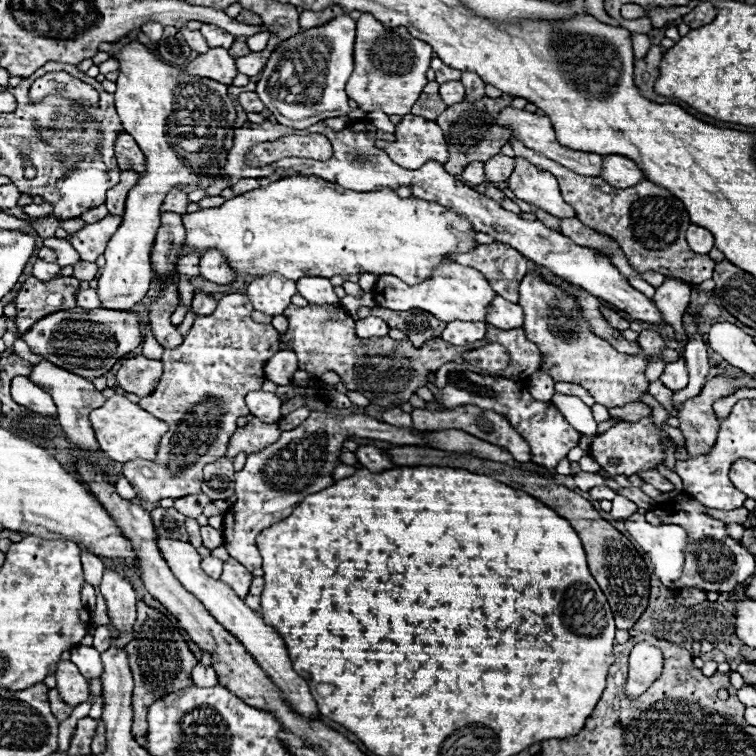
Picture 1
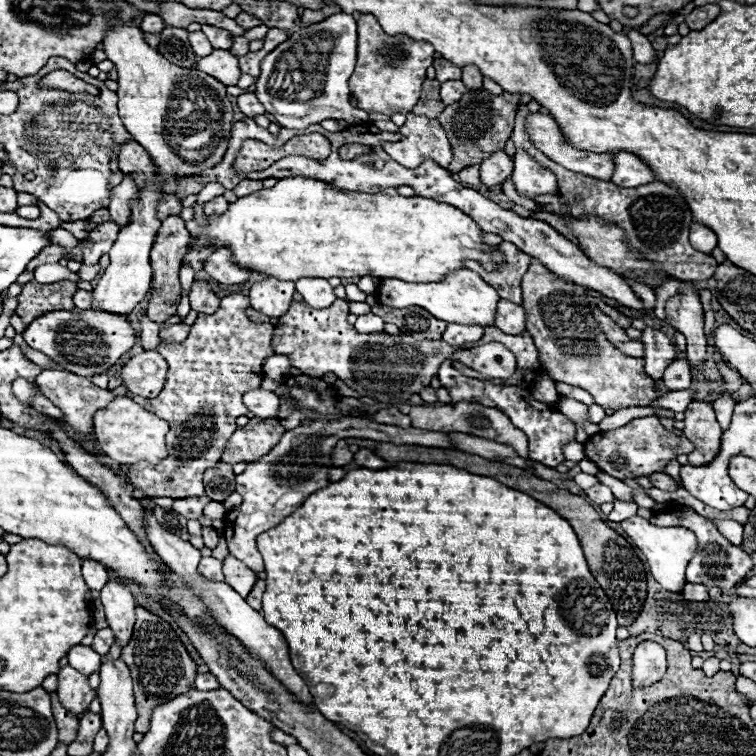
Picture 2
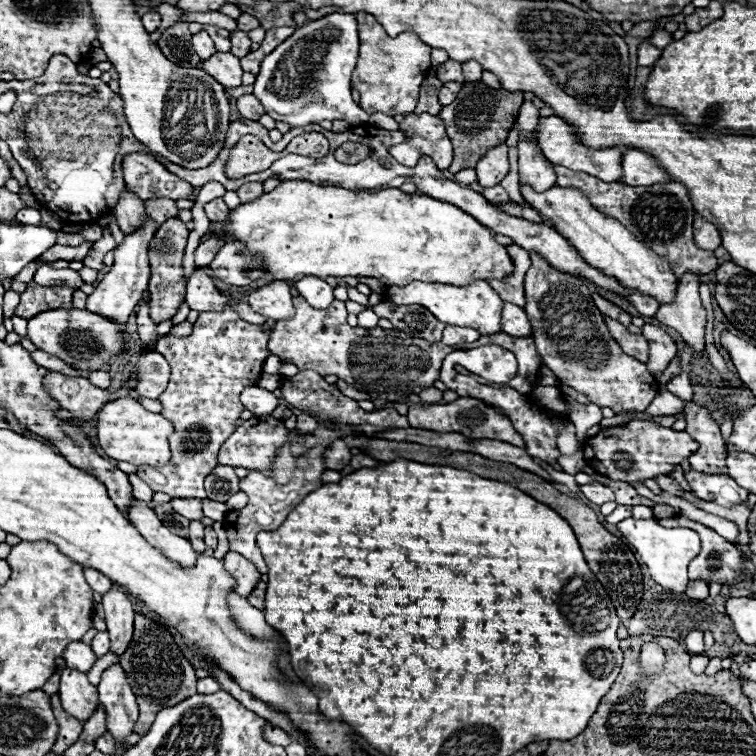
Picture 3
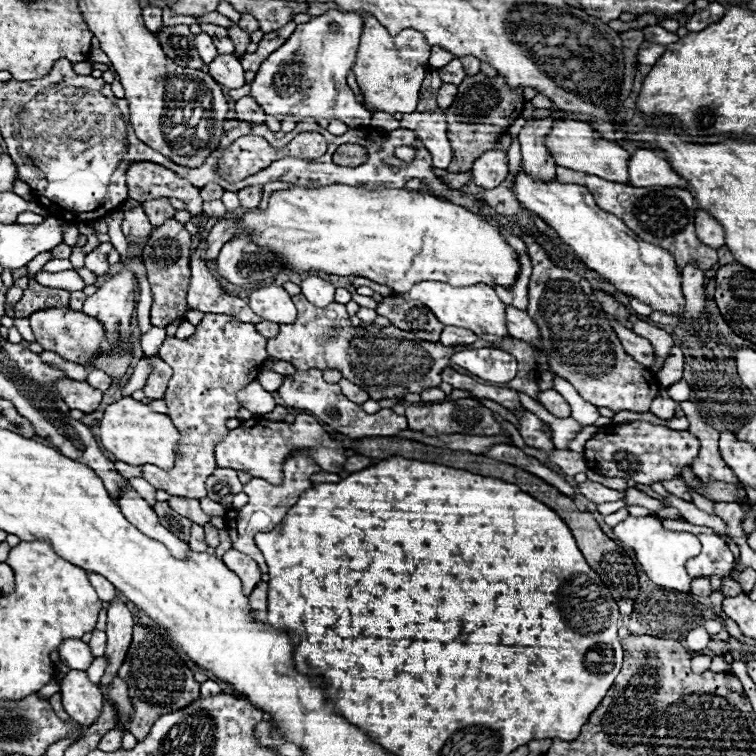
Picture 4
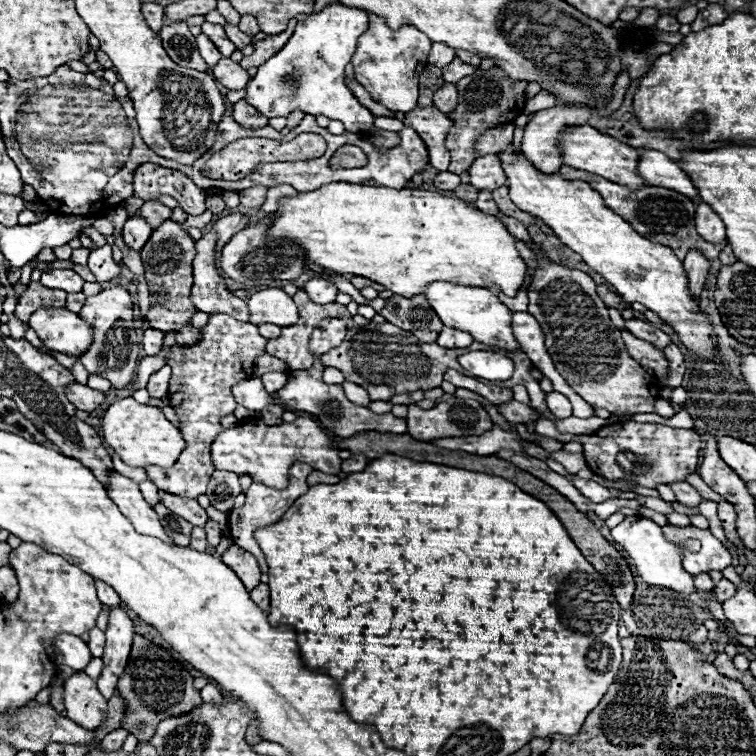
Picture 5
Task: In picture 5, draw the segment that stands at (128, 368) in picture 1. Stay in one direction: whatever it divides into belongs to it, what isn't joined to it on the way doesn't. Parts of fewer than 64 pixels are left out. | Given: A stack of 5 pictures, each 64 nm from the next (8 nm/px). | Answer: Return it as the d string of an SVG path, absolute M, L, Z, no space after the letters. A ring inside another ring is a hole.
M166 364L166 366L162 366L158 372L154 372L150 376L146 390L150 392L152 398L164 398L164 396L168 396L168 380L170 380L170 374L172 374L172 370Z

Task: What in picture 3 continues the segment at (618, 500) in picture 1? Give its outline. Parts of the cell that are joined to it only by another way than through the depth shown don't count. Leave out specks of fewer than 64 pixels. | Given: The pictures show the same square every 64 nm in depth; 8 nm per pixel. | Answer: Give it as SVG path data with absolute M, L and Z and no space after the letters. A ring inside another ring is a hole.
M618 506L612 514L606 516L606 522L610 522L610 524L618 524L618 522L630 518L630 516L632 516L632 508L630 508L630 506Z

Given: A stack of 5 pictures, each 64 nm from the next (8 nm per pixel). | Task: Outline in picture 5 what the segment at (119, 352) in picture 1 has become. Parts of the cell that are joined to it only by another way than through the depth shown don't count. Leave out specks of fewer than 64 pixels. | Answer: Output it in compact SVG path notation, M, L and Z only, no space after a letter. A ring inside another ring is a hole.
M44 308L30 316L30 328L46 348L80 356L92 344L92 328L66 308Z

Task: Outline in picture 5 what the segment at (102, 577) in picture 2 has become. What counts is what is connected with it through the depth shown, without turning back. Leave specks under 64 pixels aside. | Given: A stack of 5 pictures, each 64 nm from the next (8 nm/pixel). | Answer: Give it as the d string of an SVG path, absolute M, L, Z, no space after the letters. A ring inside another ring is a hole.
M96 580L96 588L98 588L98 598L100 598L100 602L102 602L104 606L108 606L108 608L118 608L118 606L120 606L118 594L116 594L108 584Z

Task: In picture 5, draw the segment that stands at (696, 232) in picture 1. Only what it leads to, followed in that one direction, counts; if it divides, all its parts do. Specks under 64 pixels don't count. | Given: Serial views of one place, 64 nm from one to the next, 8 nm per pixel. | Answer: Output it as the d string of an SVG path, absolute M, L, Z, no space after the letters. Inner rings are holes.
M700 202L696 208L696 230L706 242L712 242L712 244L720 244L726 238L724 222L704 202Z

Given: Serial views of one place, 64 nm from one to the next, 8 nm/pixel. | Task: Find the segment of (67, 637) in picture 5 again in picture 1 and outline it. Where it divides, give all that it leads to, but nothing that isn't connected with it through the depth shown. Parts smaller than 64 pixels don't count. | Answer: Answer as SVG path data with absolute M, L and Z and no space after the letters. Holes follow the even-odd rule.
M74 646L70 650L70 660L78 666L80 674L88 680L98 678L102 674L102 662L100 662L100 654L92 648L92 646Z

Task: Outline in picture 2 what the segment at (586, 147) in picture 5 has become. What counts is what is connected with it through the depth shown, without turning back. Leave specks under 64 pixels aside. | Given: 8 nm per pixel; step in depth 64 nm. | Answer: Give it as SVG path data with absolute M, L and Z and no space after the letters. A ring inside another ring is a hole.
M530 114L526 118L528 122L528 134L532 144L544 152L550 160L554 160L556 164L572 170L572 172L580 172L598 180L612 180L612 172L614 172L614 164L612 164L612 152L606 154L598 154L598 152L588 152L588 150L578 150L574 146L570 146L564 140L564 134L558 126L558 122L548 116L548 114Z

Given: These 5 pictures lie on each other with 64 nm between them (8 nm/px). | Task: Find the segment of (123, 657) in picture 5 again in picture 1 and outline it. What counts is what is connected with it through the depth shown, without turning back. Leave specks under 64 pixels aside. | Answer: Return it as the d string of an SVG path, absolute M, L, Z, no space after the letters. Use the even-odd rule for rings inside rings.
M106 568L98 590L106 600L110 622L118 630L118 634L122 636L130 632L136 620L136 594L132 584L114 570Z

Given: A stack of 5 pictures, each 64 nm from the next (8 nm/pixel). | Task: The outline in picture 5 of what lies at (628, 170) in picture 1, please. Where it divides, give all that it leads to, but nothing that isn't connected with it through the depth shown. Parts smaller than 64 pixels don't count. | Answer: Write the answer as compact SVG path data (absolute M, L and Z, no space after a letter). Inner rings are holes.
M644 150L638 164L638 174L650 184L650 186L662 186L668 190L676 190L684 196L688 196L692 202L698 200L696 186L692 186L692 180L688 174L666 154L658 150Z

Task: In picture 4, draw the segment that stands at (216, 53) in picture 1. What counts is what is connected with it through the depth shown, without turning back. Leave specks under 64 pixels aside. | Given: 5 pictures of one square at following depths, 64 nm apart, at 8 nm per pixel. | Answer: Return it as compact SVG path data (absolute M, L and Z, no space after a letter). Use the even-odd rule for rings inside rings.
M220 54L214 58L214 62L208 66L208 74L226 88L242 88L246 84L244 80L244 68L240 66L240 60L232 54Z

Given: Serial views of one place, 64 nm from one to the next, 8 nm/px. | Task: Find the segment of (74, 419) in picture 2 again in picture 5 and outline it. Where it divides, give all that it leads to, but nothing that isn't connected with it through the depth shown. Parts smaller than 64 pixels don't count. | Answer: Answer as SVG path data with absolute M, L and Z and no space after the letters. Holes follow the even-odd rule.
M72 384L72 386L68 386L68 388L66 388L66 396L68 396L68 400L70 400L78 410L86 410L86 412L96 410L96 408L104 402L104 392L92 390L92 388L82 386L82 384Z

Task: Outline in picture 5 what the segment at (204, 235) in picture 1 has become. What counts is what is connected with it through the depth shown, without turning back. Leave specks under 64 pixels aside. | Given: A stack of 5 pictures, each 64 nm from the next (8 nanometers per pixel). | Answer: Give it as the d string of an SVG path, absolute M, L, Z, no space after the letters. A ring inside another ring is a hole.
M350 182L324 184L314 192L300 192L294 198L280 202L282 214L268 228L274 238L290 238L304 246L306 264L320 264L324 270L336 274L352 274L370 278L398 296L416 296L432 282L452 282L460 286L488 288L506 296L516 296L526 280L532 280L516 242L518 238L508 232L506 224L496 216L484 214L468 200L454 194L428 192L420 188L386 188Z

